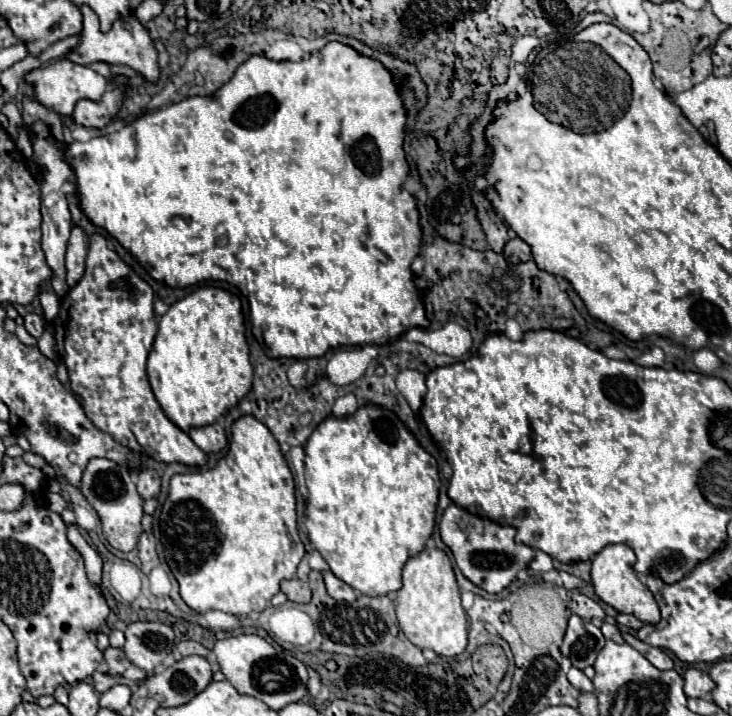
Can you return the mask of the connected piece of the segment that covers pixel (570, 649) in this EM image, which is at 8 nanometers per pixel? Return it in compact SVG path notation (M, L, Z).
M572 615L568 621L560 653L568 657L576 669L584 669L588 665L594 665L604 643L606 639L596 625L580 619L578 615Z

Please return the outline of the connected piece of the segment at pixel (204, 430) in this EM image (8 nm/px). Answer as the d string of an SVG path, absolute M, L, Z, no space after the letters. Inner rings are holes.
M218 423L200 427L200 429L192 429L192 431L190 431L190 439L192 439L204 453L220 453L220 451L228 445L226 431L224 431Z

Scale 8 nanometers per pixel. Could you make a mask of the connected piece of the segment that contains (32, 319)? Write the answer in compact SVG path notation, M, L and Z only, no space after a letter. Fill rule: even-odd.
M28 313L26 317L24 317L24 327L28 329L28 333L32 335L32 337L40 337L42 333L44 333L44 329L46 329L46 321L40 317L40 315L36 315L36 313Z

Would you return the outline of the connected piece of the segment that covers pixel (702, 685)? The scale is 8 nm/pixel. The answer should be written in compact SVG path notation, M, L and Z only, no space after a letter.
M690 667L684 673L684 693L688 697L708 697L708 693L714 689L714 681L710 679L708 673L698 671Z

